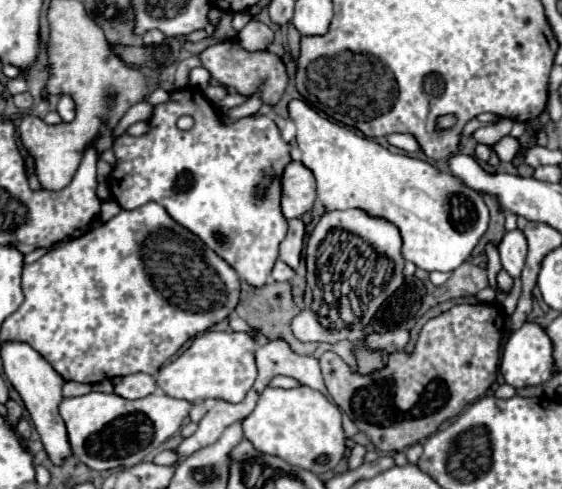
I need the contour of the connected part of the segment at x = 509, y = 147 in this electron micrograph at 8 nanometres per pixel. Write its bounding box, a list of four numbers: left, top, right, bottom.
[493,135,519,161]

